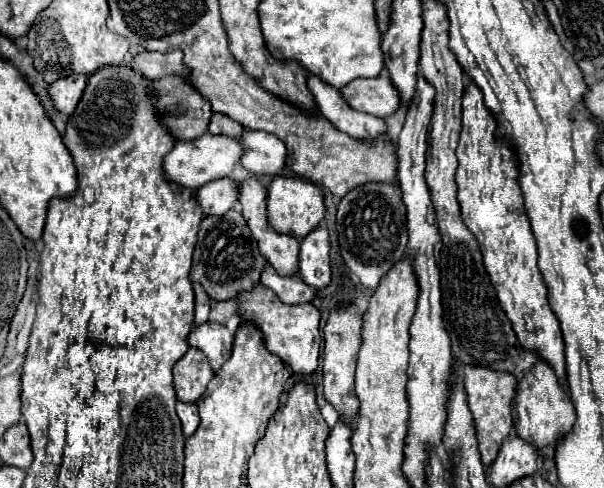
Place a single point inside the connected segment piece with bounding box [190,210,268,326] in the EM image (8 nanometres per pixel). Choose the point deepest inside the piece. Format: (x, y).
(227, 261)

